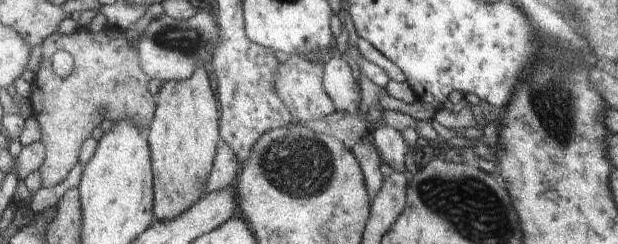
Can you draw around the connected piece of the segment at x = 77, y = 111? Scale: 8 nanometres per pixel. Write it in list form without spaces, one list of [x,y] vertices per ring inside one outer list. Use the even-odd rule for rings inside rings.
[[[108,26],[101,32],[79,30],[68,35],[55,33],[45,40],[42,46],[42,58],[39,70],[35,73],[31,83],[31,95],[29,102],[33,106],[33,117],[38,121],[42,131],[41,141],[47,148],[47,158],[41,165],[42,190],[49,190],[54,186],[59,186],[61,182],[67,180],[69,172],[75,168],[81,156],[81,146],[87,138],[93,136],[93,130],[103,124],[103,120],[111,123],[121,122],[121,120],[133,120],[139,128],[148,130],[153,124],[154,116],[158,110],[157,95],[149,92],[149,82],[151,78],[145,74],[142,63],[139,60],[139,44],[146,30],[138,32],[135,43],[127,40],[128,30]],[[59,49],[66,49],[74,59],[74,68],[67,77],[61,77],[51,66],[51,56]]]

